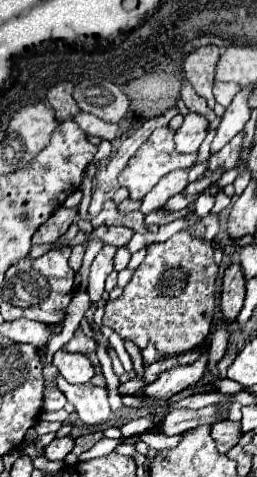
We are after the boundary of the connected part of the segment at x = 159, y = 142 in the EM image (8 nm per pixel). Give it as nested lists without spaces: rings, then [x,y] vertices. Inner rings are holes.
[[[160,127],[156,129],[148,141],[130,157],[126,169],[120,173],[118,181],[120,185],[126,185],[130,189],[130,197],[132,199],[142,199],[166,173],[174,171],[174,169],[184,169],[184,167],[192,167],[196,163],[196,153],[190,155],[178,155],[174,149],[174,131],[170,131],[168,127]]]

